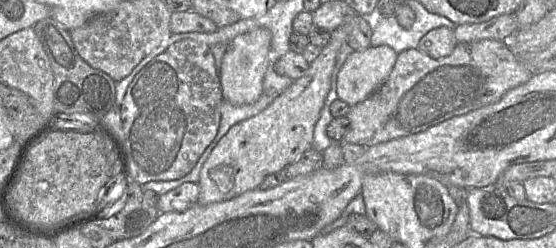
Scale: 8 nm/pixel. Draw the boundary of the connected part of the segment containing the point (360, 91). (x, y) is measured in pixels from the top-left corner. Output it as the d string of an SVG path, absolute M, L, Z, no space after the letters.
M385 45L353 51L337 74L338 99L352 107L368 98L388 78L396 59L397 53Z

